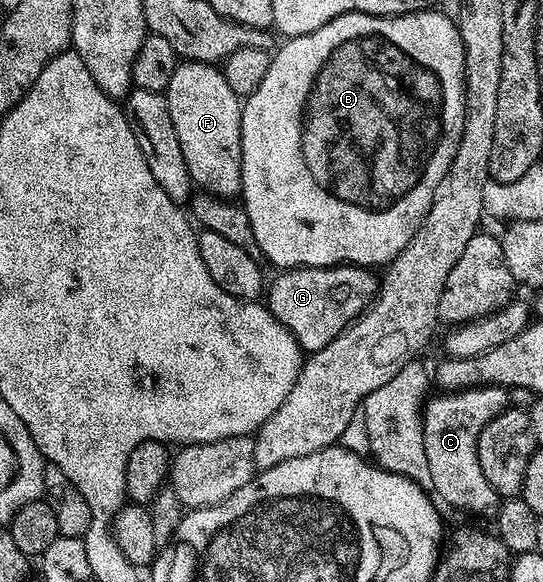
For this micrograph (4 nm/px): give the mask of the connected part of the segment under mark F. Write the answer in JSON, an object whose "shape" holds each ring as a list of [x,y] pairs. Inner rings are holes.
{"shape":[[[182,60],[172,74],[172,82],[168,82],[164,95],[168,102],[168,114],[172,114],[172,126],[176,126],[176,138],[180,138],[180,150],[184,150],[184,162],[188,166],[191,181],[211,196],[237,197],[242,191],[243,101],[232,94],[228,82],[224,82],[221,67],[195,60]]]}

